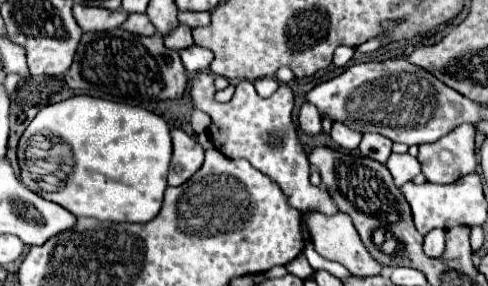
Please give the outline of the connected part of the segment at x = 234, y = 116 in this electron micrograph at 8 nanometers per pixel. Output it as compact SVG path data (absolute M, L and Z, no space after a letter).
M204 71L192 79L190 89L192 89L194 107L212 117L212 127L208 133L214 139L218 151L222 151L230 159L238 159L238 157L248 159L252 167L256 167L258 171L262 171L264 175L268 175L272 181L280 185L290 207L302 213L304 211L320 211L322 215L338 213L338 207L334 205L328 191L314 187L310 183L310 163L298 141L296 127L292 121L294 95L288 85L280 85L272 97L264 99L256 93L250 81L240 81L228 103L216 103L214 77L212 73Z

